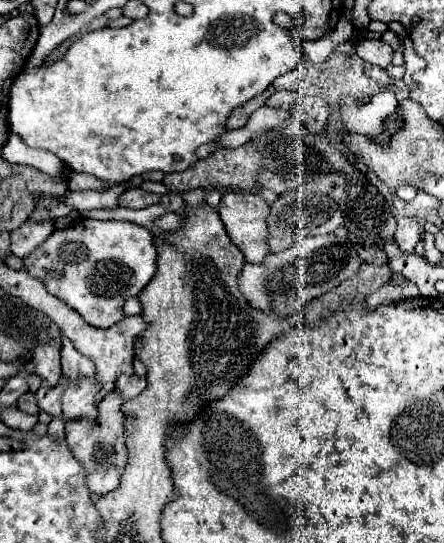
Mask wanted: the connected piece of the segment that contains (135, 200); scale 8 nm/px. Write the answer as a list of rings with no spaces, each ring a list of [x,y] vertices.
[[[131,188],[131,190],[125,190],[119,196],[119,200],[121,200],[121,206],[125,206],[125,208],[147,208],[147,206],[159,204],[161,196],[145,192],[141,188]]]

